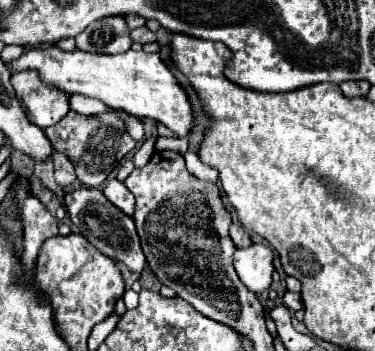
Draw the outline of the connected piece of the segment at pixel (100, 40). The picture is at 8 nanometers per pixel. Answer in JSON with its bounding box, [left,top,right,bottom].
[76,16,132,54]

